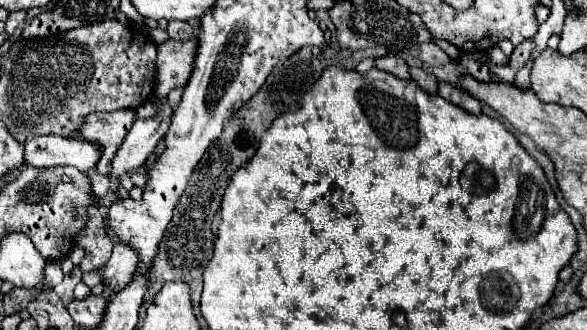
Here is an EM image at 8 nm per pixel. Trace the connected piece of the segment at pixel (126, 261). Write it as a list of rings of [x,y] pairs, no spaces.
[[[115,244],[113,256],[105,264],[105,268],[101,268],[97,272],[83,273],[83,282],[89,288],[93,288],[93,286],[101,284],[103,280],[107,280],[107,284],[111,284],[115,288],[125,288],[133,280],[137,262],[139,260],[137,260],[135,252],[131,252],[131,248],[127,248],[127,244]]]

